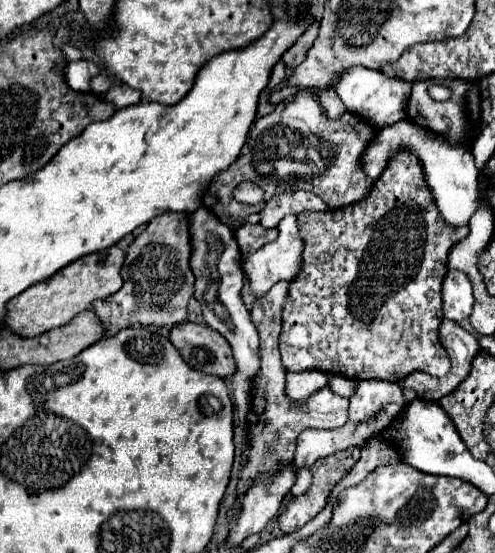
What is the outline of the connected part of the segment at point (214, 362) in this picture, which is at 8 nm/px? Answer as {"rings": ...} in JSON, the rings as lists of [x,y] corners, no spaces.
{"rings":[[[197,323],[175,325],[169,339],[193,369],[223,379],[235,373],[231,345],[211,327]]]}

